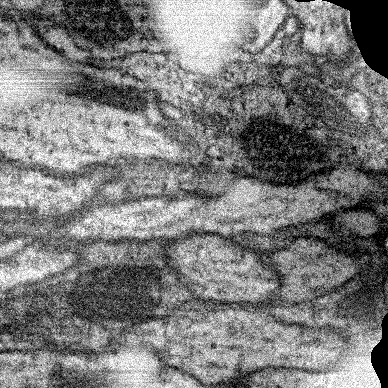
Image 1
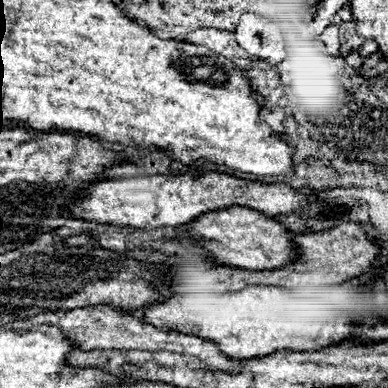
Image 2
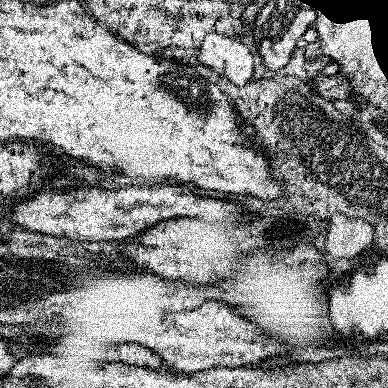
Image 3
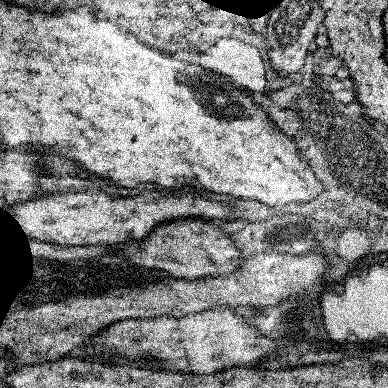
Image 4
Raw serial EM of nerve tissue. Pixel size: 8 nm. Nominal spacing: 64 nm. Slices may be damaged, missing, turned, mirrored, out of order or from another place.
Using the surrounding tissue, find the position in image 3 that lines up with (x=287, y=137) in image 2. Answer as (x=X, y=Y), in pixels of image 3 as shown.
(x=252, y=152)

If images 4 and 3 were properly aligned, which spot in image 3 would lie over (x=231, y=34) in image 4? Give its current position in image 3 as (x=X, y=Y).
(x=218, y=34)

